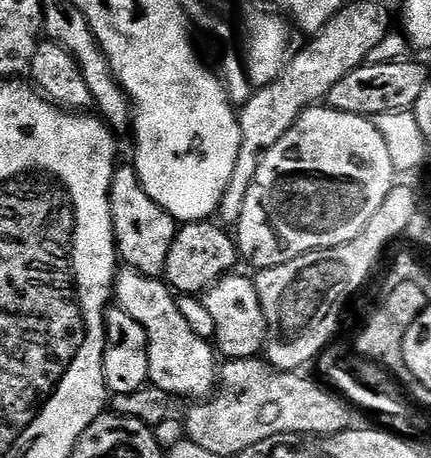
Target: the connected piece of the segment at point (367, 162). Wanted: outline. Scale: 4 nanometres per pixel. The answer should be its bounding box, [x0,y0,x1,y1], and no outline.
[237,107,397,271]

